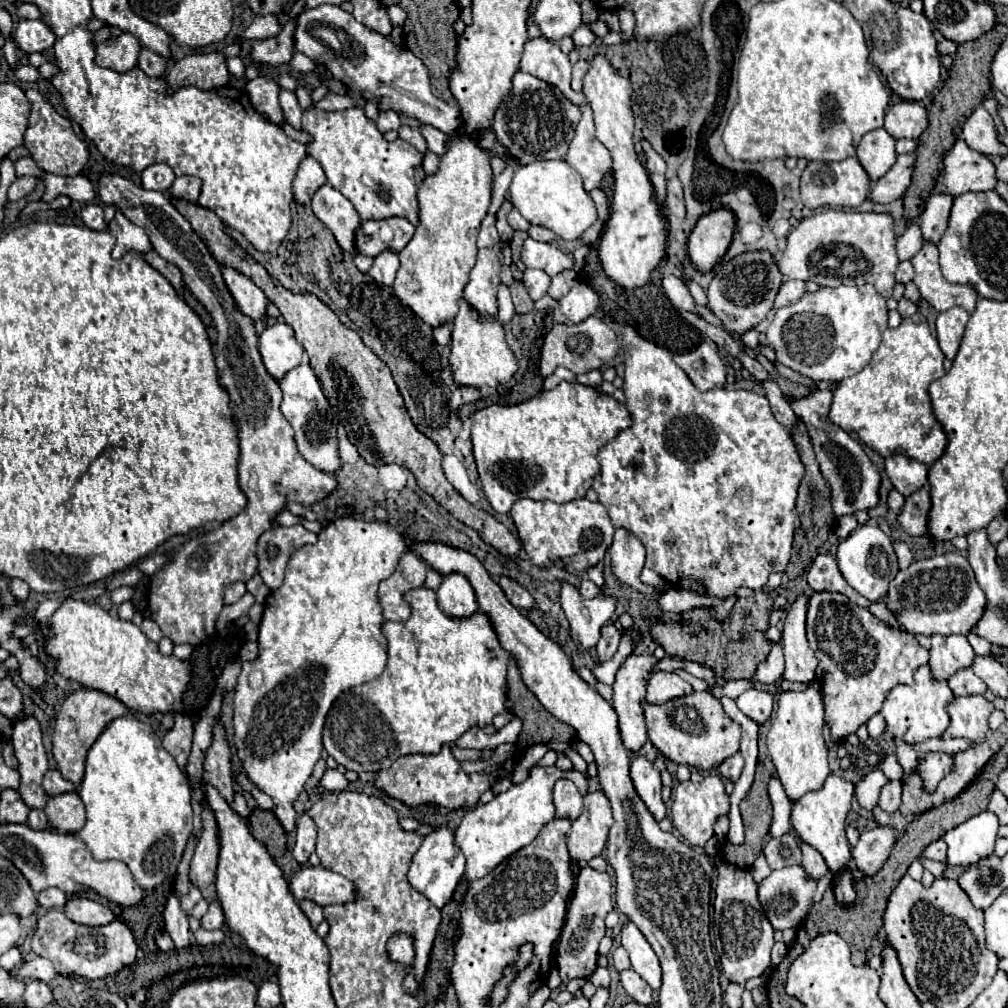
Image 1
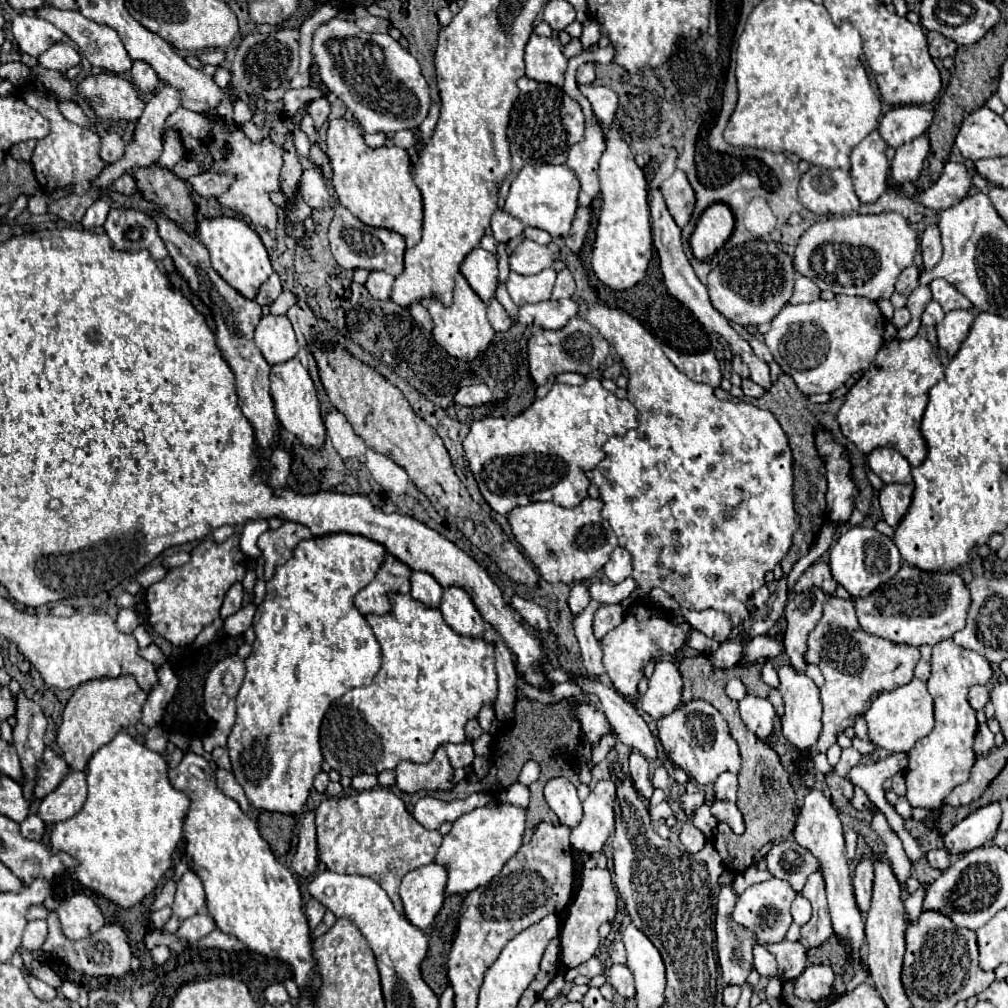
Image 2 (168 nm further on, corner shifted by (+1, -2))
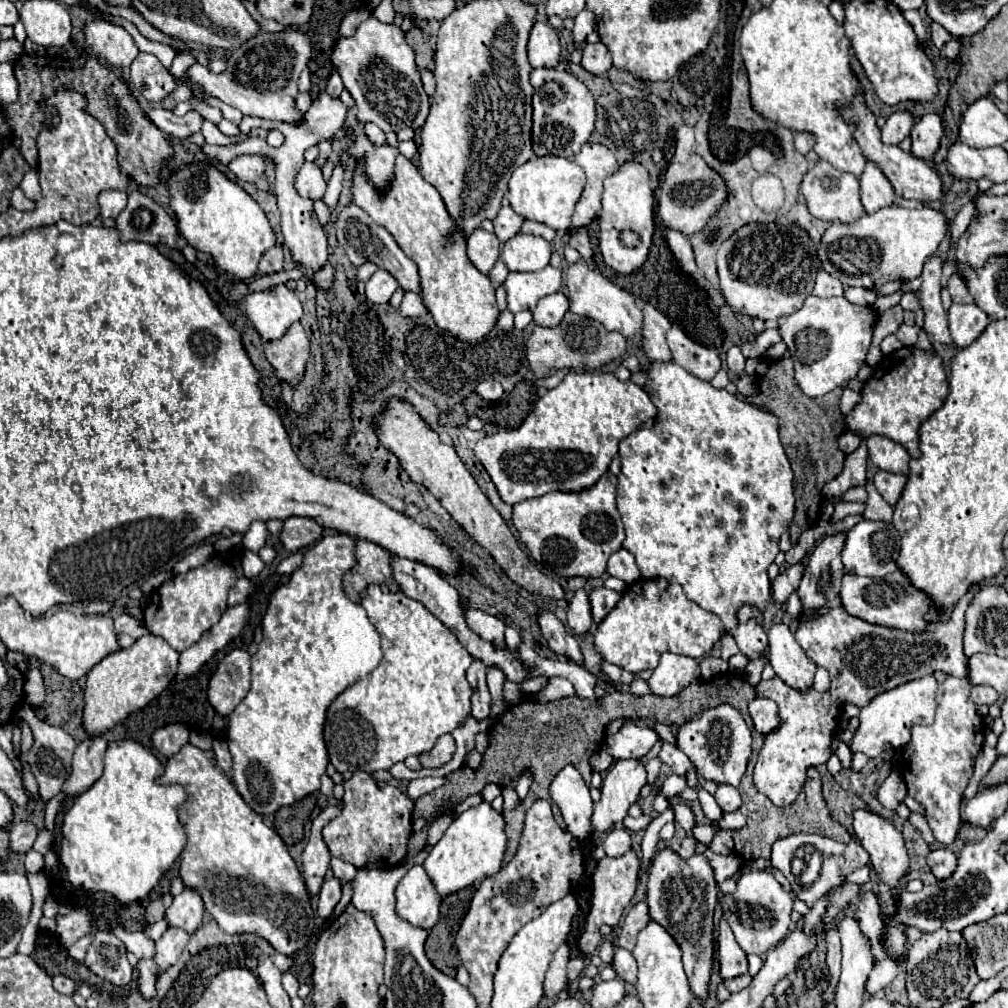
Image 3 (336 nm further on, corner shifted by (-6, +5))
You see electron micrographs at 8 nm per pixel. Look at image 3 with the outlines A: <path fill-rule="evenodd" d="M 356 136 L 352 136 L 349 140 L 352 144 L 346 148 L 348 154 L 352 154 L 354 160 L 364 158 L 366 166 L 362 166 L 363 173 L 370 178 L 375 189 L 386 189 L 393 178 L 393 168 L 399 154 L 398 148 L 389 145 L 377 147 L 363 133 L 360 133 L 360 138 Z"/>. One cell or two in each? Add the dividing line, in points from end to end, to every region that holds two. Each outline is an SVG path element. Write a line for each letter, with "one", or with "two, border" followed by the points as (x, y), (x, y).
A: one

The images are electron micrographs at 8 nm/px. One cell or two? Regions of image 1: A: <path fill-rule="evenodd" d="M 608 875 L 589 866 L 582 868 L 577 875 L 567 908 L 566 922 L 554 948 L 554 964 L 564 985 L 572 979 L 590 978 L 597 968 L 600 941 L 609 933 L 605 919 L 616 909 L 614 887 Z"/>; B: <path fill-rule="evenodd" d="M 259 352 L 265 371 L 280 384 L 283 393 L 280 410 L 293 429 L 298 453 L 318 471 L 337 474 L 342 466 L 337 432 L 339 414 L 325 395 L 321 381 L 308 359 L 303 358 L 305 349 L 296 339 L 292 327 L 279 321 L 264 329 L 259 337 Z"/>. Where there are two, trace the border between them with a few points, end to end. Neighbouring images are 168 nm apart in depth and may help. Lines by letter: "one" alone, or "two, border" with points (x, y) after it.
A: one
B: two, border (304, 359), (292, 368), (279, 382)

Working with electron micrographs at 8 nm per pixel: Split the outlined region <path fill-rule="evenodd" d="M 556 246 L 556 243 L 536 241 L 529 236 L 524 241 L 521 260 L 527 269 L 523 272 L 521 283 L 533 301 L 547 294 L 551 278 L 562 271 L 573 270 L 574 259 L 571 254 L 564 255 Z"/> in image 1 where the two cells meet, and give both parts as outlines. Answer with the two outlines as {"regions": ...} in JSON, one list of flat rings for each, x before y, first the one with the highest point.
{"regions":[[[528,236,521,250,521,260,527,268,545,271,550,278,562,271,573,270,574,259,571,254,564,255,556,246,556,243,536,241]],[[527,268,523,272,523,279,521,279,521,283,526,287,528,296,530,296,533,301,536,301,547,294,548,288,551,285,551,278,545,271]]]}

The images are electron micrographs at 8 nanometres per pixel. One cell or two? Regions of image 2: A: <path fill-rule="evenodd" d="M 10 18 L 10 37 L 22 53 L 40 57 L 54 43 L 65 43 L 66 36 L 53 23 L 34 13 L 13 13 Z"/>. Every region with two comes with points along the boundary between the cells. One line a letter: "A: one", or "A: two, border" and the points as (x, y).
A: one

